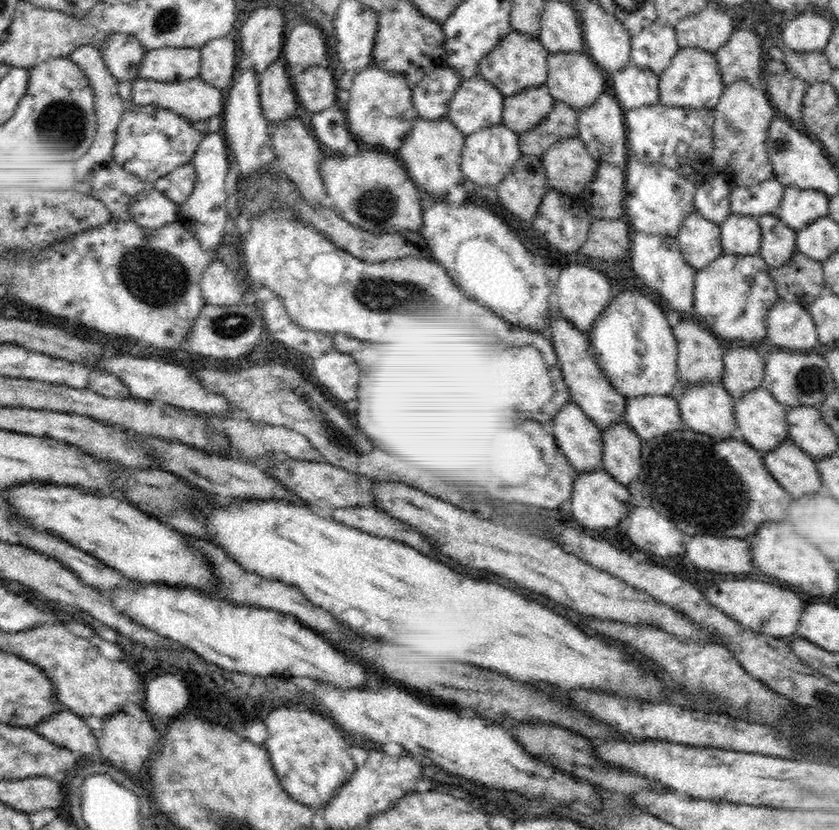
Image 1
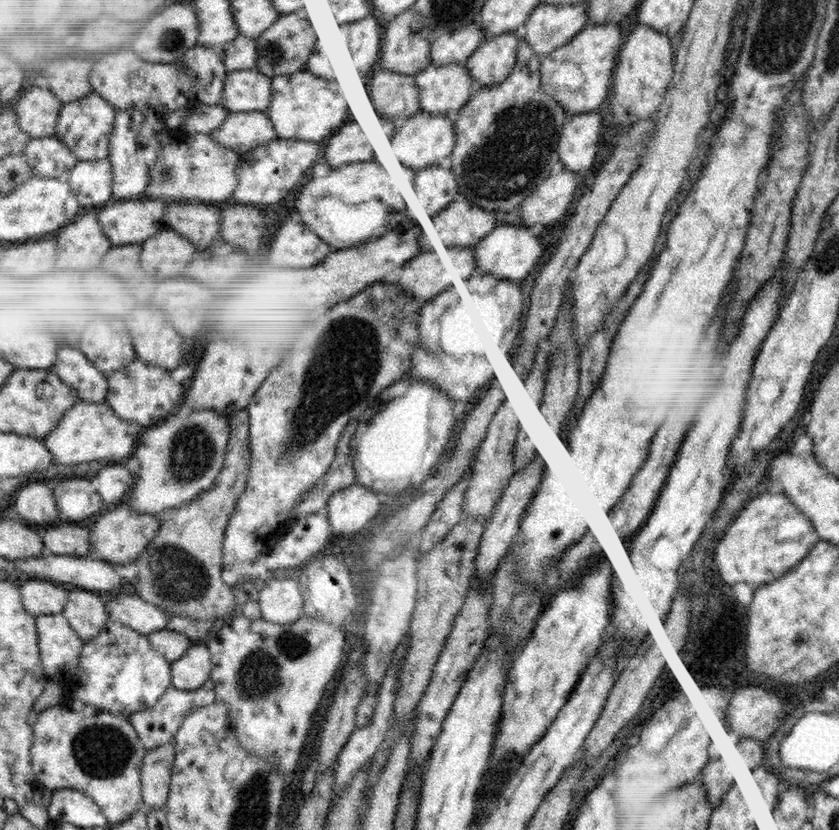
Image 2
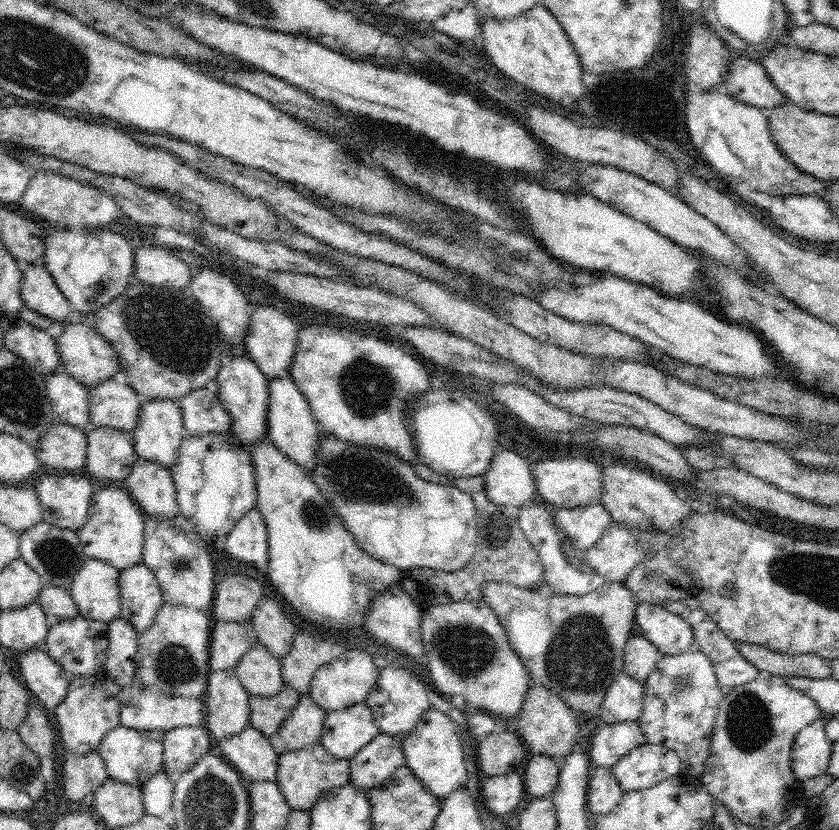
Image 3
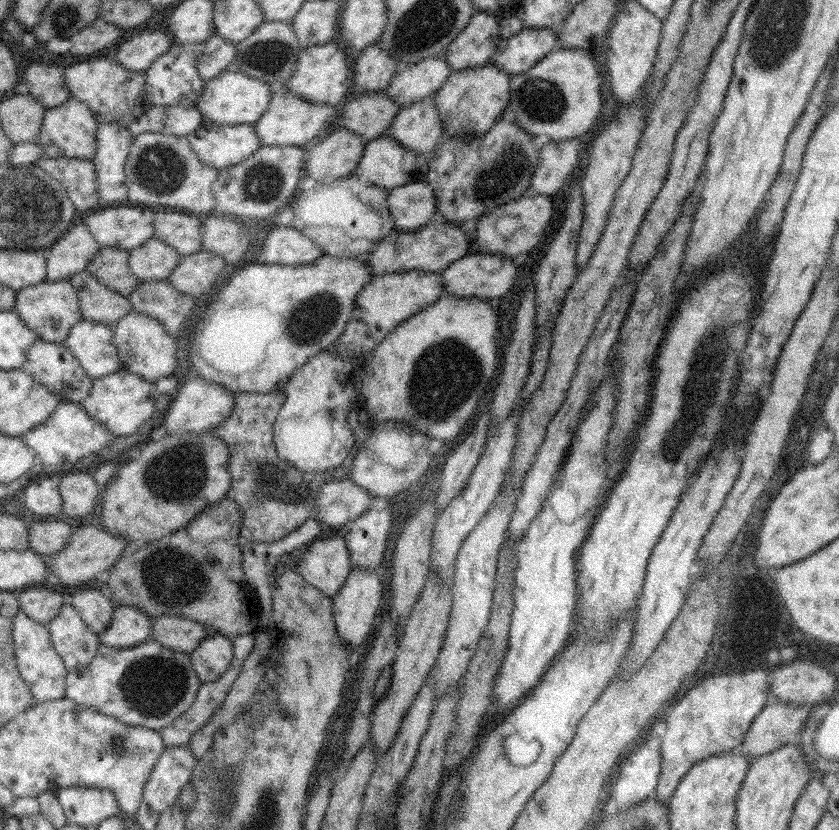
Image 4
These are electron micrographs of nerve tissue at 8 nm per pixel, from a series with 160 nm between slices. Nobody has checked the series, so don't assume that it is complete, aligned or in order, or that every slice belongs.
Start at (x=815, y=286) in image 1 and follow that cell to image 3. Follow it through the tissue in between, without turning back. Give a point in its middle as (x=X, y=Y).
(x=55, y=553)

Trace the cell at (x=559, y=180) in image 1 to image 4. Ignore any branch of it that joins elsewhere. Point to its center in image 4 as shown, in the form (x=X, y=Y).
(x=155, y=260)

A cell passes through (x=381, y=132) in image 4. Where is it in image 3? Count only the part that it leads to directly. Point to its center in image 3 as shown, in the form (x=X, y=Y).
(x=110, y=455)

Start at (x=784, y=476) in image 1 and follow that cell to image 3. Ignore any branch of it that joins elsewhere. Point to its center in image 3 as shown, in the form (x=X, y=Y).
(x=85, y=354)

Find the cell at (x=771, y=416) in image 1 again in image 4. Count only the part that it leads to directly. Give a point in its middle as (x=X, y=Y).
(x=418, y=128)

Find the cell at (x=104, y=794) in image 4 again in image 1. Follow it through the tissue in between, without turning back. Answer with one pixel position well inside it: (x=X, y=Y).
(x=5, y=97)

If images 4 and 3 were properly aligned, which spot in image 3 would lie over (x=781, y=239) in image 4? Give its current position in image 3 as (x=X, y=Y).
(x=244, y=53)

